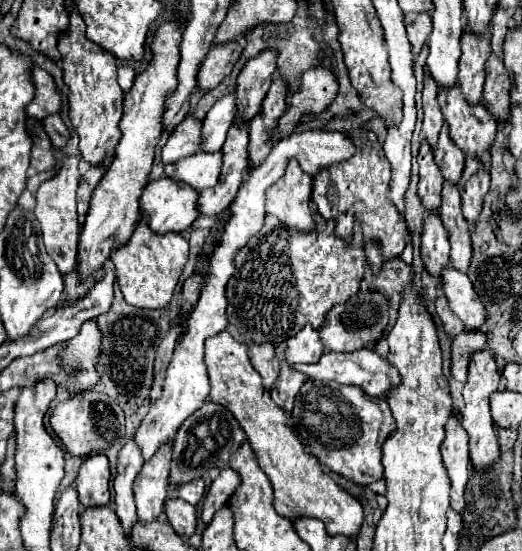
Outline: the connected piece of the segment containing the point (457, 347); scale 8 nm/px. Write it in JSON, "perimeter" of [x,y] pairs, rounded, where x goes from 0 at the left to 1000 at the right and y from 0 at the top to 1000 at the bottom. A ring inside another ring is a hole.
{"perimeter":[[[897,599],[866,617],[866,682],[877,693],[893,693],[897,686],[897,661],[904,639],[916,635],[916,610],[931,610],[931,606],[916,599]]]}

